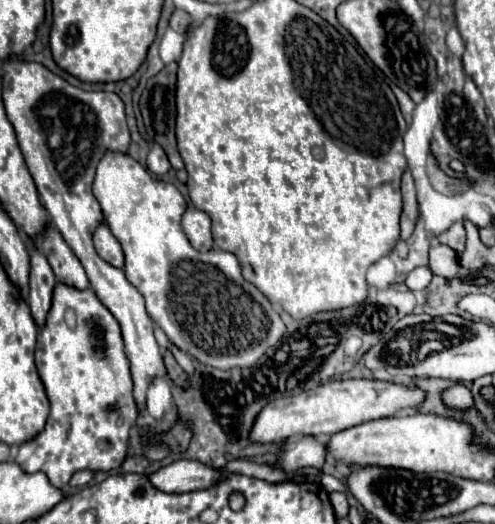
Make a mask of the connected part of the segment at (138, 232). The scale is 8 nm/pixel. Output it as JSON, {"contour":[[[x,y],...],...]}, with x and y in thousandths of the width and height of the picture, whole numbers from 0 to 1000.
{"contour":[[[218,288],[194,326],[190,376],[210,399],[226,448],[251,475],[255,532],[287,559],[299,601],[323,620],[343,655],[352,655],[364,670],[380,674],[412,697],[436,697],[436,704],[493,704],[517,697],[521,685],[574,643],[574,613],[549,578],[489,529],[481,494],[469,483],[428,475],[424,498],[408,498],[408,483],[384,468],[364,429],[368,406],[376,403],[376,384],[347,349],[311,345],[307,334],[263,296]]]}

